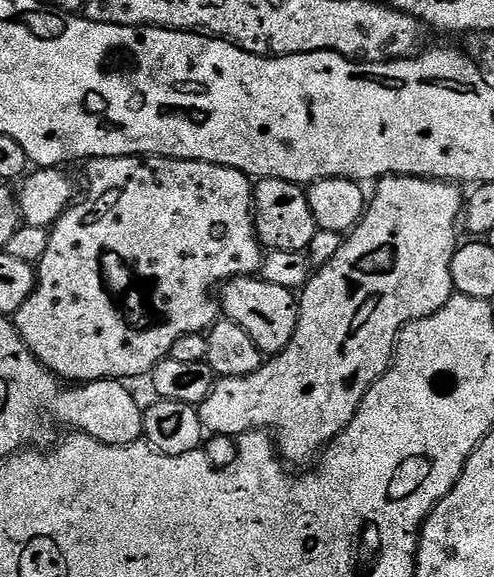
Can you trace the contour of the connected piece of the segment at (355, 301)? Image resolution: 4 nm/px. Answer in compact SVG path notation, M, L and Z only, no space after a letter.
M388 175L385 179L377 180L375 187L378 188L375 189L374 195L372 191L369 196L362 220L357 223L353 231L349 232L340 249L336 249L336 257L332 257L332 261L321 264L313 272L305 287L301 288L298 328L294 334L294 340L282 351L279 351L277 355L267 358L263 362L262 368L256 373L248 373L248 377L219 378L215 382L212 393L197 408L202 424L211 436L214 434L237 437L246 434L247 431L265 429L272 433L276 440L277 450L287 464L310 462L313 464L322 452L333 443L336 436L348 426L352 417L356 417L356 413L362 408L362 402L366 400L366 395L372 389L375 381L390 368L396 354L398 337L402 334L403 327L407 327L409 323L414 323L417 319L435 315L450 300L451 295L455 294L454 282L452 281L452 261L458 252L460 238L458 239L454 230L460 227L460 216L464 211L463 188L457 183L448 183L444 179L421 179L415 175Z

